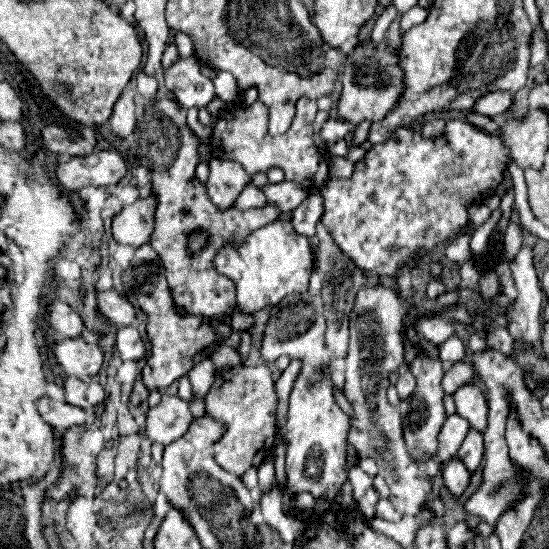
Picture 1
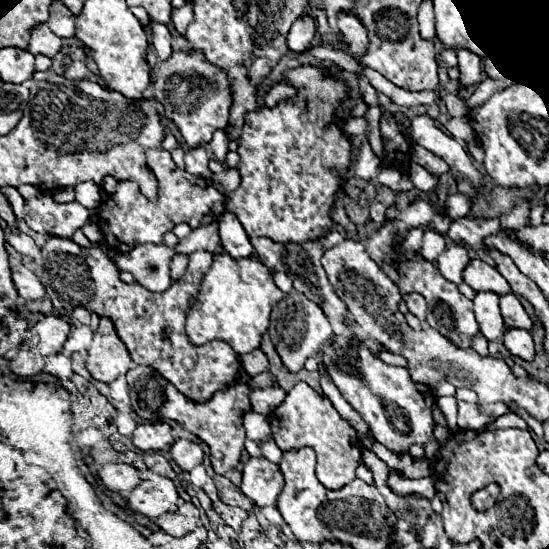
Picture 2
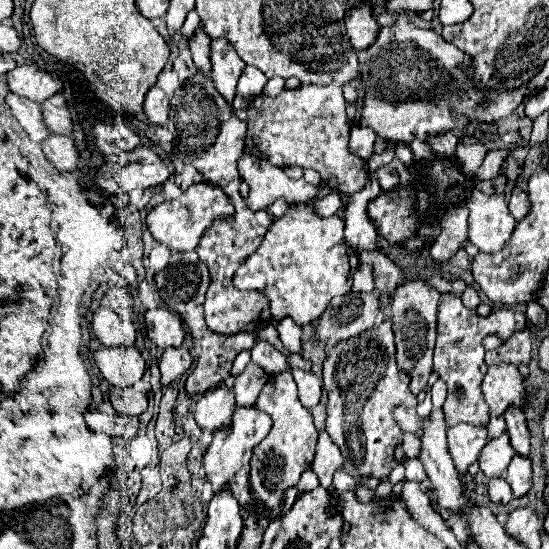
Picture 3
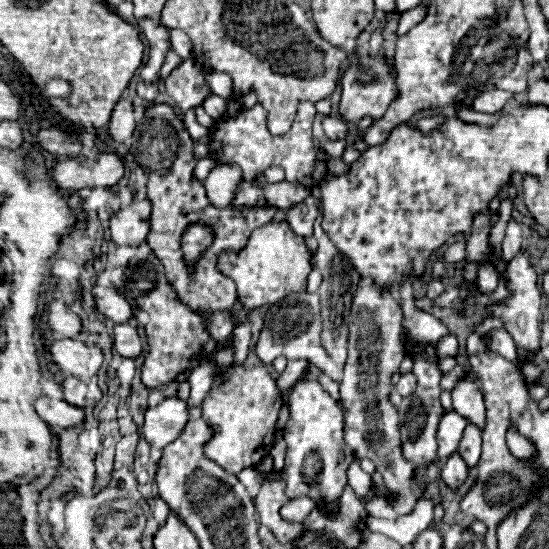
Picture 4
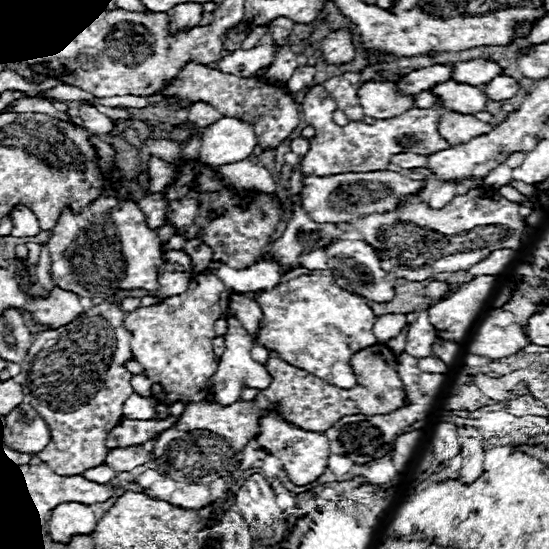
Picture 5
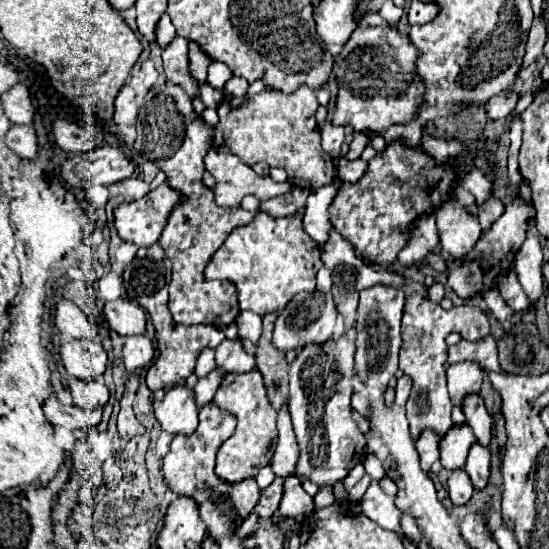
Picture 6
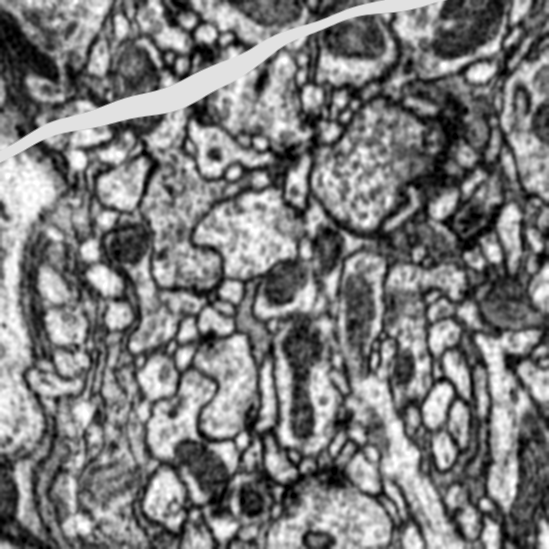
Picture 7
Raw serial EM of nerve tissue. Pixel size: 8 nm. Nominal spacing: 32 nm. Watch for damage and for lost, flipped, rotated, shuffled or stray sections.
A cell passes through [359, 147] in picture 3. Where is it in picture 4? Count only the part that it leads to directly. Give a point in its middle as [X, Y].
[335, 129]

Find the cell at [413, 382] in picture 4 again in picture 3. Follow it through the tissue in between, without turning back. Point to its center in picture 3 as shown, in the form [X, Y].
[438, 391]

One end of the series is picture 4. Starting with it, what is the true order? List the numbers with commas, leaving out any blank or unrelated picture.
4, 1, 2, 7, 6, 5, 3

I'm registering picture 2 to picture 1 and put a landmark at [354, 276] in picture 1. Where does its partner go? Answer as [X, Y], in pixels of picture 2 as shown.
[307, 255]

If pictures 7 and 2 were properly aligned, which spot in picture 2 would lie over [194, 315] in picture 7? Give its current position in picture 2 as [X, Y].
[248, 406]

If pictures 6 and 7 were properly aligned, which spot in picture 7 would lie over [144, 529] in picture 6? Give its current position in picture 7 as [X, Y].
[129, 495]

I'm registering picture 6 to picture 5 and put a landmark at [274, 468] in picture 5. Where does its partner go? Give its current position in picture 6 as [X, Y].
[136, 189]

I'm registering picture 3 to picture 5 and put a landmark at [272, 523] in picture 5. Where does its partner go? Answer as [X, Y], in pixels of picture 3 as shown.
[114, 181]

